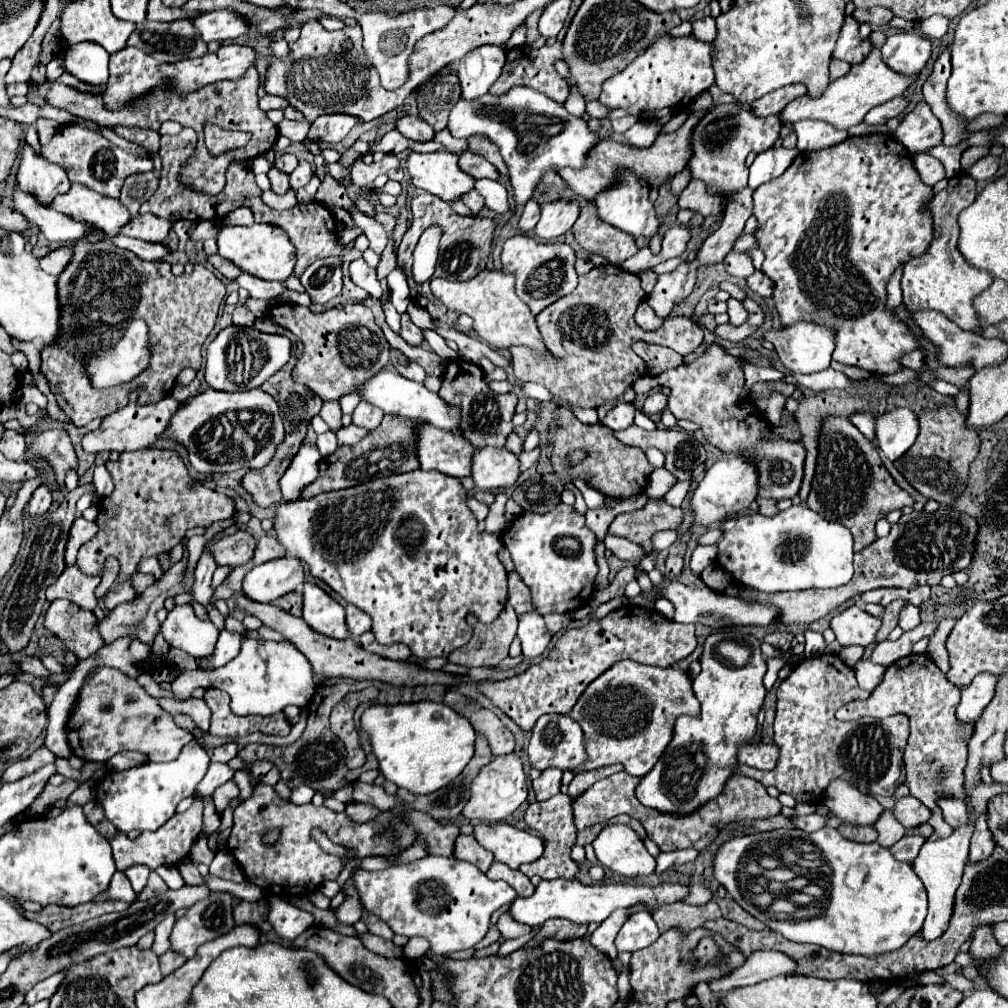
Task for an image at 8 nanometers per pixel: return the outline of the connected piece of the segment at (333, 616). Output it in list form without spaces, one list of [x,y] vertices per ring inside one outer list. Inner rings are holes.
[[[304,583],[302,595],[302,617],[314,631],[334,639],[346,639],[350,635],[344,623],[344,607],[324,589],[316,583]]]

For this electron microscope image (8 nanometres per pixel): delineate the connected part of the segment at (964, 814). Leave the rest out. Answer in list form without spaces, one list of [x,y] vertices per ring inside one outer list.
[[[952,797],[952,799],[942,799],[938,805],[940,805],[942,813],[944,813],[946,823],[948,823],[952,829],[960,829],[960,827],[964,827],[964,825],[968,823],[970,815],[968,815],[968,811],[966,811],[966,805],[964,805],[960,799],[956,799],[956,797]]]

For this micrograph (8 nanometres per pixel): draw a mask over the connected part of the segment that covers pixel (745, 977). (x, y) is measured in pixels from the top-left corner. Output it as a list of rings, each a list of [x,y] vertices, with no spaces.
[[[760,949],[760,951],[754,951],[746,959],[746,963],[742,967],[734,969],[728,977],[710,981],[710,989],[712,989],[712,993],[720,993],[720,991],[726,991],[732,987],[754,985],[758,981],[776,977],[776,975],[788,975],[788,973],[794,973],[796,969],[798,969],[798,963],[792,957],[788,957],[786,953],[772,951],[772,949],[770,951]]]

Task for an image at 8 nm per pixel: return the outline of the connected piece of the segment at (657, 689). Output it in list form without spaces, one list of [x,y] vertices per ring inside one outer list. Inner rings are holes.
[[[618,661],[586,687],[586,691],[580,695],[578,703],[570,711],[570,717],[574,717],[586,733],[586,751],[590,757],[590,761],[586,763],[586,771],[612,763],[622,763],[630,775],[644,777],[646,773],[650,773],[650,769],[656,765],[656,761],[672,741],[676,719],[680,715],[698,717],[698,713],[700,705],[692,693],[692,681],[686,677],[686,671],[678,667],[662,669],[640,665],[636,661]]]

